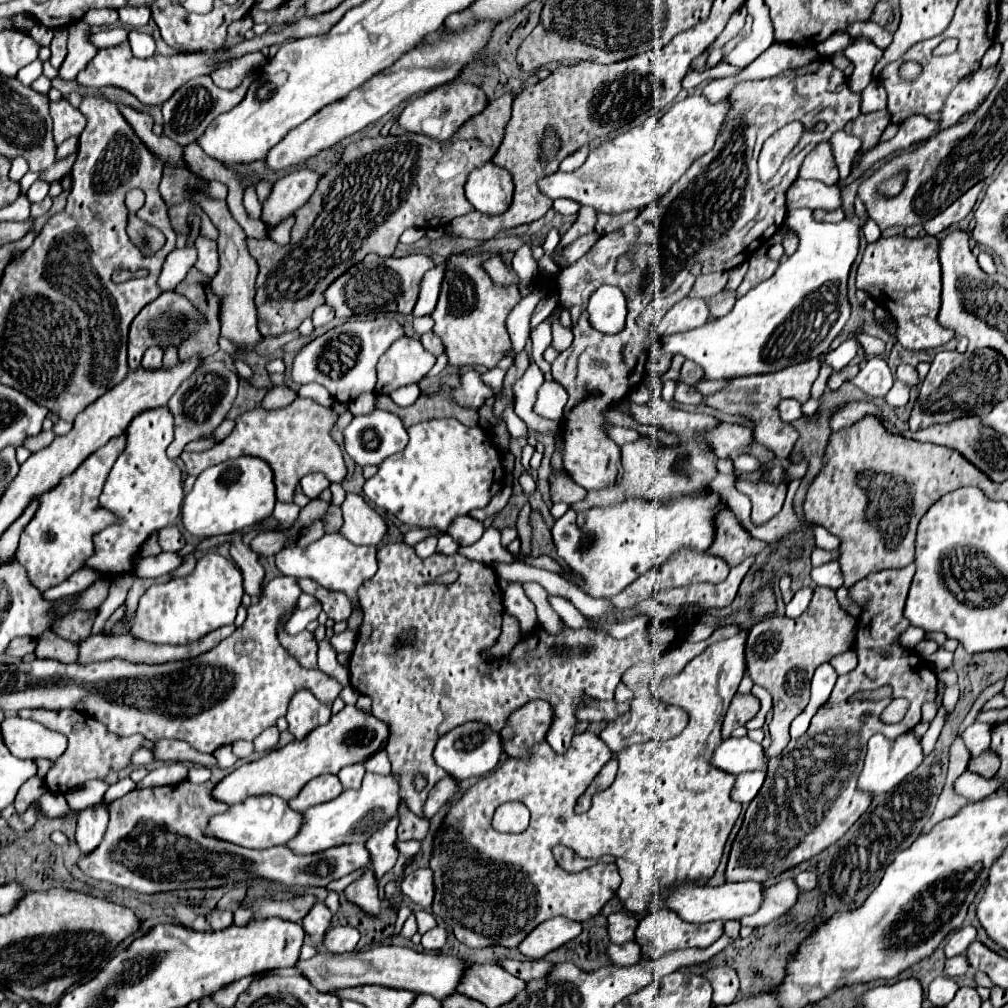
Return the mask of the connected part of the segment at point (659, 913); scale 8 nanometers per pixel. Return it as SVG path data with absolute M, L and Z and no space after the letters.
M655 910L639 922L639 928L635 930L635 940L641 946L642 958L652 960L679 948L705 948L719 940L723 936L723 922L705 922L705 926L693 926L693 922L681 922L673 910Z

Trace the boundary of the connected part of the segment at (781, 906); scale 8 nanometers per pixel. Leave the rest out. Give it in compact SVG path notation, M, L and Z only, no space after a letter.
M781 880L779 884L769 886L765 890L763 906L755 914L741 918L741 924L757 928L757 926L765 926L773 920L779 920L795 906L797 898L799 898L799 886L795 884L795 880Z

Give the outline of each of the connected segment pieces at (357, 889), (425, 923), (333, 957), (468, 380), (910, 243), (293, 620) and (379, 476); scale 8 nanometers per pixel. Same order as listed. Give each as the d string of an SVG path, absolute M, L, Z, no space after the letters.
M367 870L359 880L355 880L353 884L349 884L345 888L345 898L351 904L359 906L369 916L379 916L379 912L381 912L381 900L377 894L377 880L371 870Z
M425 910L415 912L415 918L417 918L417 924L419 924L419 934L425 934L427 930L431 930L431 928L435 926L433 914L429 914L429 912L425 912Z
M379 946L367 952L345 952L345 954L315 954L311 960L301 960L297 966L309 978L309 982L319 992L333 992L337 988L363 986L363 984L379 984L389 988L413 990L417 994L431 994L437 1000L445 1000L447 996L457 992L457 986L471 962L431 952L417 952L405 946Z
M477 370L465 372L461 376L461 388L453 390L453 398L457 400L457 404L473 406L473 408L479 408L491 394L493 394L491 386L487 386L481 380L481 372Z
M881 238L875 244L867 244L863 260L857 270L857 288L869 292L869 296L897 320L897 338L903 348L923 350L945 346L955 334L937 324L937 312L941 306L941 262L939 262L939 238Z
M319 604L313 606L313 608L307 608L307 610L295 610L295 612L291 614L291 618L283 624L283 630L285 630L287 634L299 634L299 632L303 632L303 630L307 628L309 622L317 620L319 612L321 612L321 606L319 606Z
M435 418L419 422L409 430L409 444L403 452L391 456L379 466L379 472L363 486L365 496L413 528L437 528L445 534L449 524L469 514L473 508L485 508L505 484L501 452L493 436L481 426L469 428L455 418Z

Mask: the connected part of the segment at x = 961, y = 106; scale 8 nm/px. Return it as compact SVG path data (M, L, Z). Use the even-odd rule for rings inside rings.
M995 66L989 70L977 70L975 74L965 76L947 96L943 114L941 114L941 130L953 126L961 120L965 112L973 112L989 94L995 84Z

